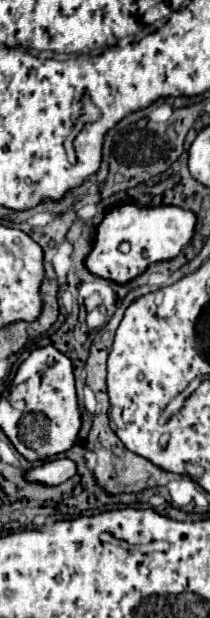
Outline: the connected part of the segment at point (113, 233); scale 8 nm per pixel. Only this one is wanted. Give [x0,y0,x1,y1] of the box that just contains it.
[84,202,194,284]

